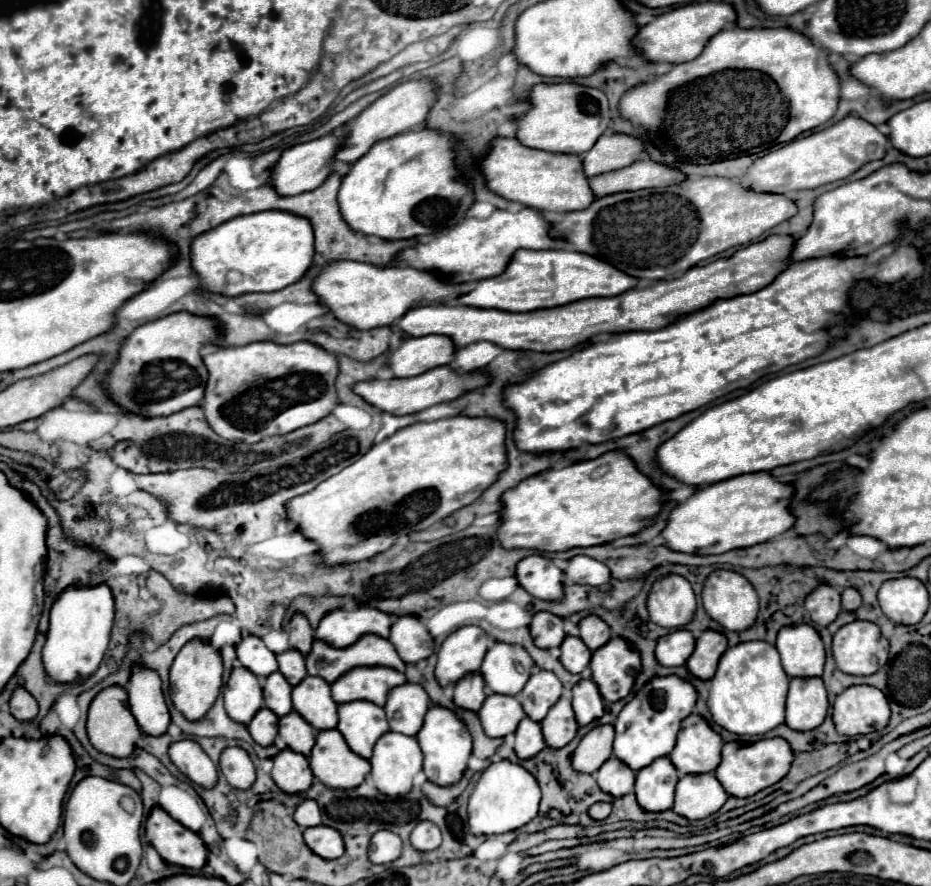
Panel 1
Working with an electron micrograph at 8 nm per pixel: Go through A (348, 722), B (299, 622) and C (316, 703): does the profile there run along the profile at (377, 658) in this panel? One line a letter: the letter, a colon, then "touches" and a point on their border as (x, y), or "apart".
A: apart
B: touches (310, 647)
C: touches (319, 677)

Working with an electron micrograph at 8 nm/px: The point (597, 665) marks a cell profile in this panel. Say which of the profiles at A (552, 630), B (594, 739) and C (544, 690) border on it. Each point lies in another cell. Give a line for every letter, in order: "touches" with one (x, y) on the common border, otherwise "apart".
A: apart
B: apart
C: apart

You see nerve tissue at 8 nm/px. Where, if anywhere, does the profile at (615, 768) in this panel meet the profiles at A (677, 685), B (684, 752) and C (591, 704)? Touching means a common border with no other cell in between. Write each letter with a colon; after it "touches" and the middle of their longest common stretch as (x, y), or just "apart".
A: touches (624, 763)
B: apart
C: apart

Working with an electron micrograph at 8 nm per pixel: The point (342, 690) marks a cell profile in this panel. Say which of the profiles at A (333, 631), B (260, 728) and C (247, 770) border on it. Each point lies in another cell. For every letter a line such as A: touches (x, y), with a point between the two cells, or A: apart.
A: apart
B: apart
C: apart

